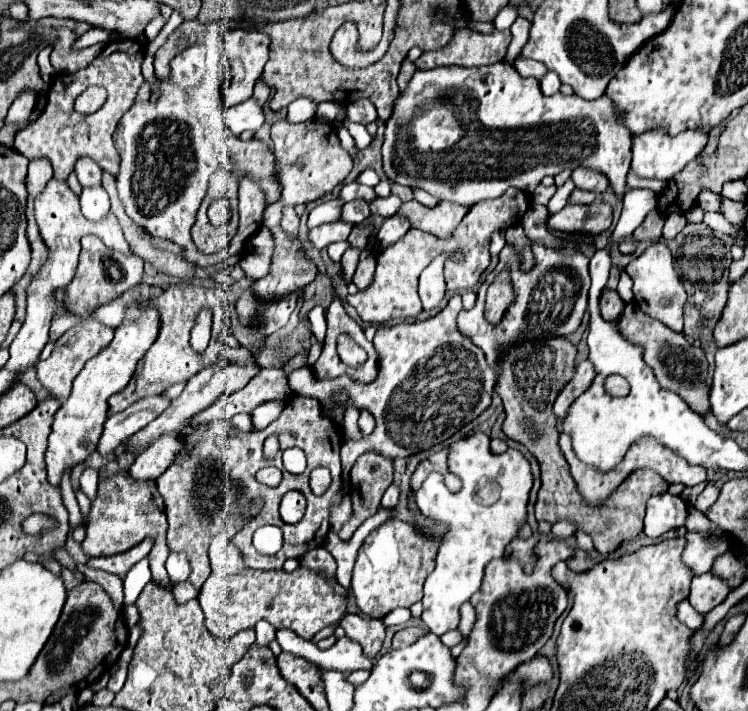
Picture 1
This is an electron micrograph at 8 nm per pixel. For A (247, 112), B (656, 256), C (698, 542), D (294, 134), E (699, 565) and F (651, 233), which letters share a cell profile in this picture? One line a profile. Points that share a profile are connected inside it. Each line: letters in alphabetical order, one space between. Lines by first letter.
A
B
C E
D
F

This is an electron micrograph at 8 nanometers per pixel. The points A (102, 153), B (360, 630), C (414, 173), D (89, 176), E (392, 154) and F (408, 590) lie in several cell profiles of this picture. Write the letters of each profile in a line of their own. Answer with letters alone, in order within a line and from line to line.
A
B
C E
D
F

